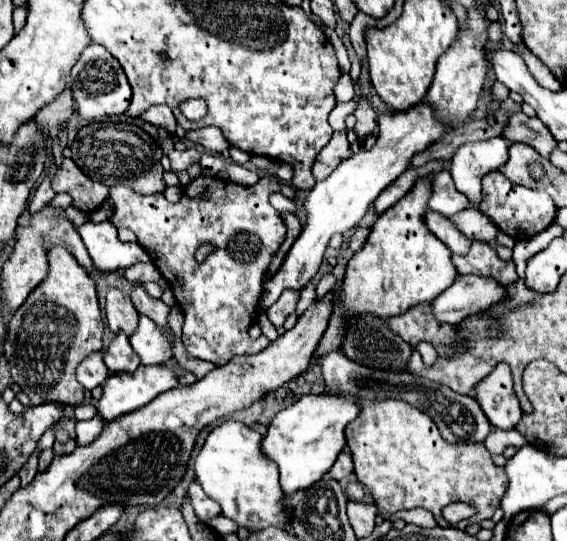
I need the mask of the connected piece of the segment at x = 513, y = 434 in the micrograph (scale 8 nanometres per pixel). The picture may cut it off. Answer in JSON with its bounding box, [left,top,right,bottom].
[483,429,527,454]

